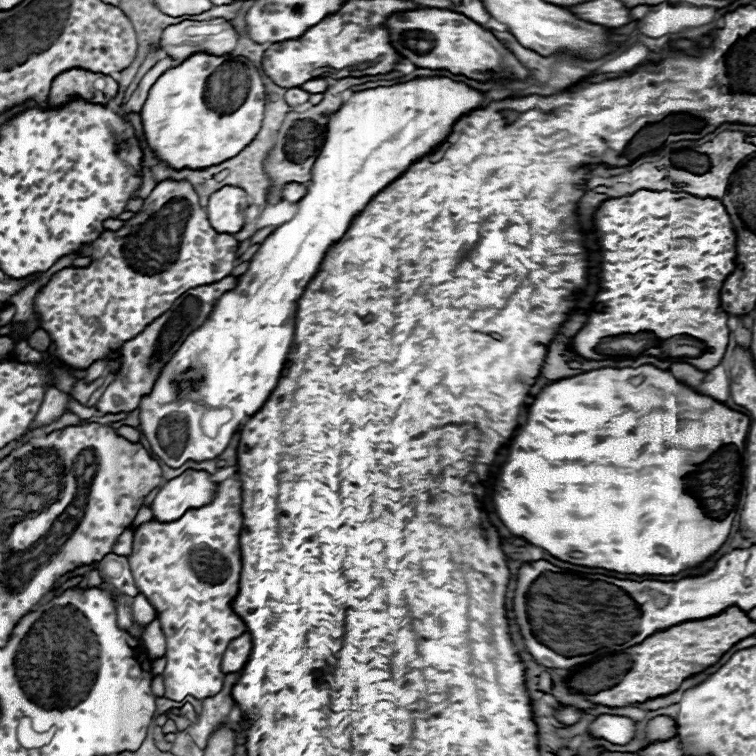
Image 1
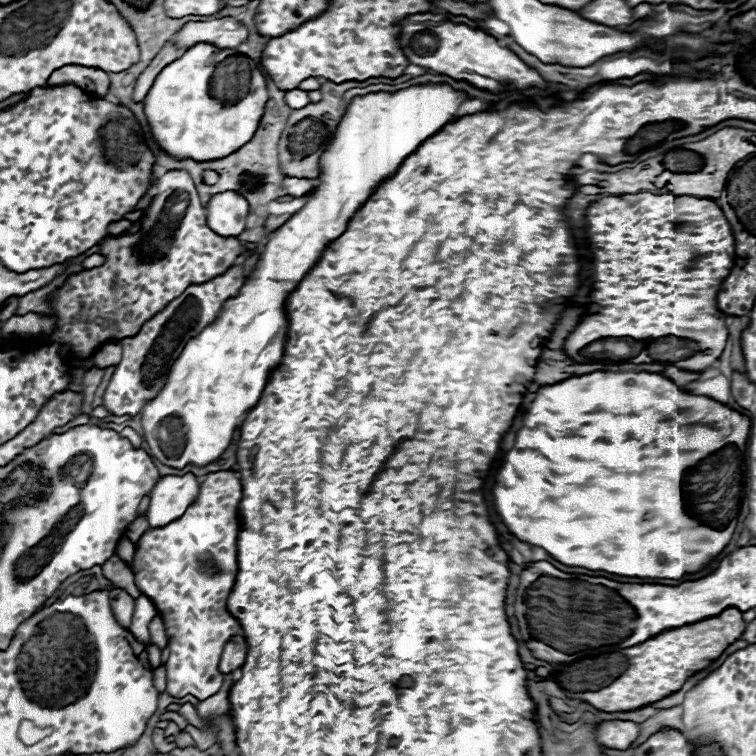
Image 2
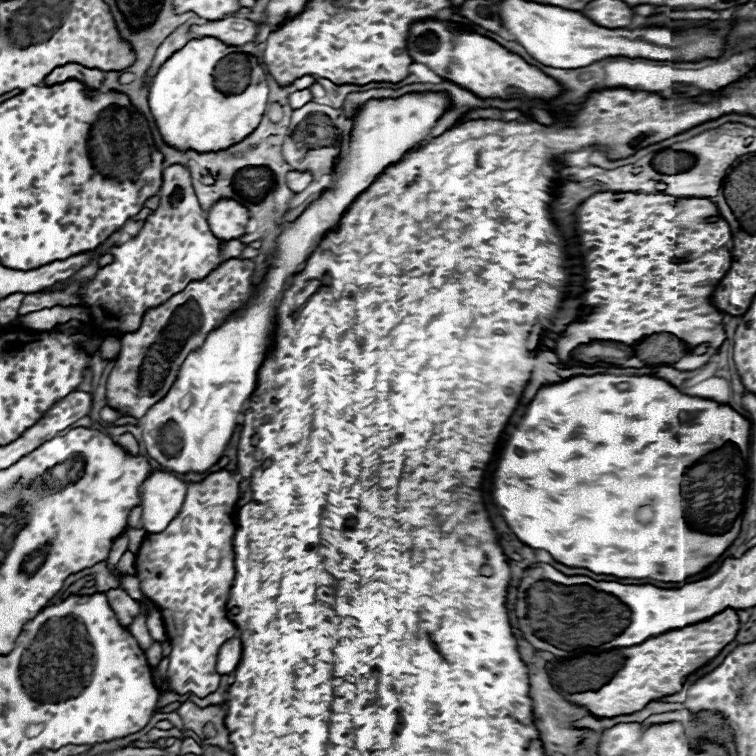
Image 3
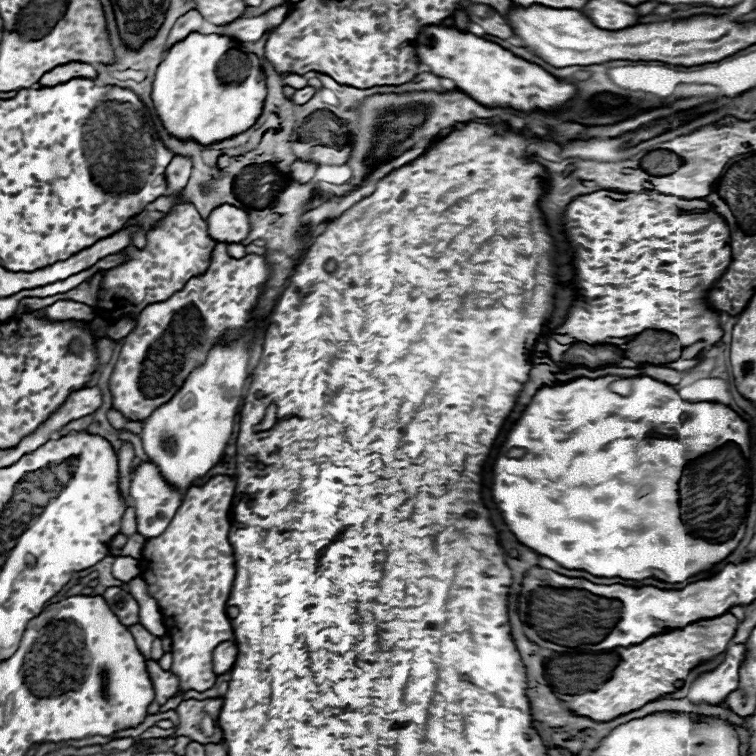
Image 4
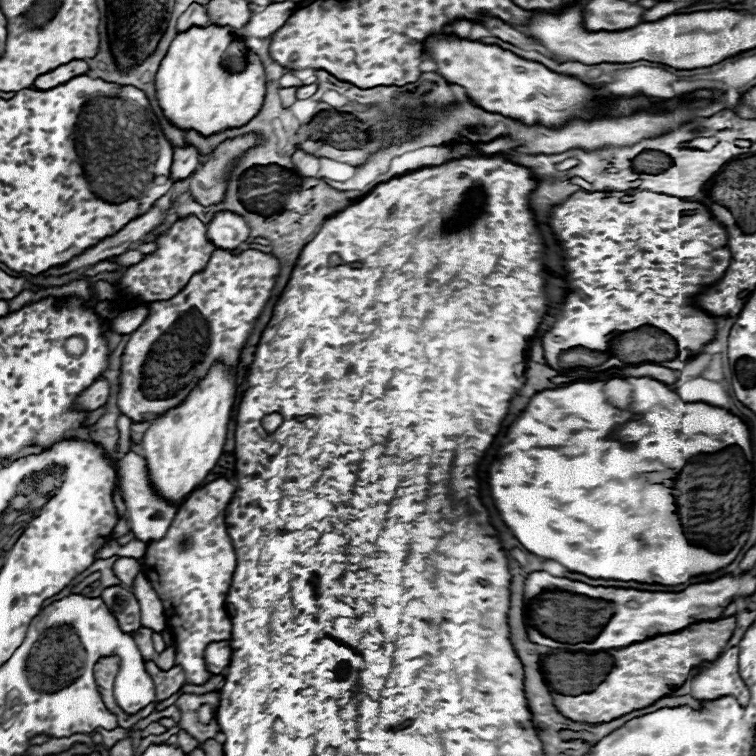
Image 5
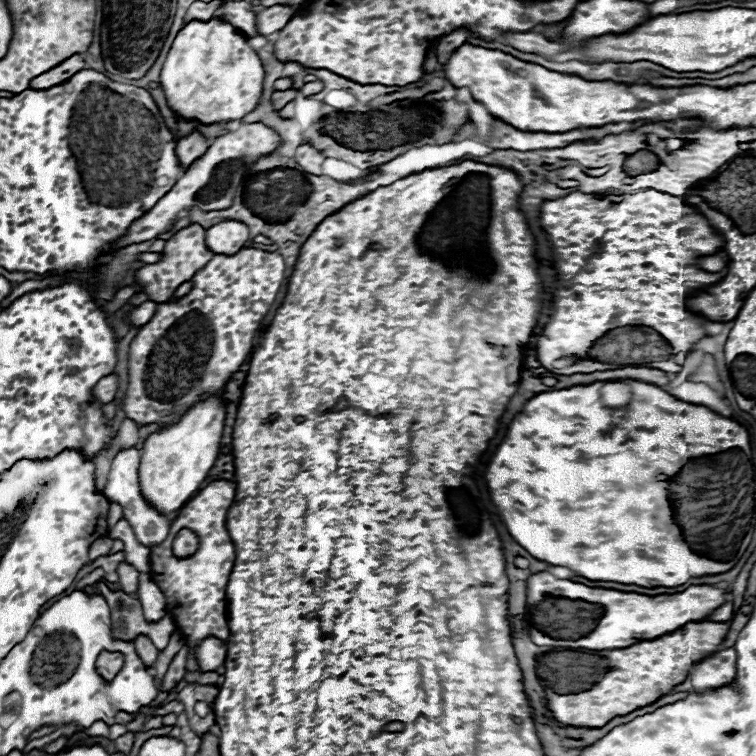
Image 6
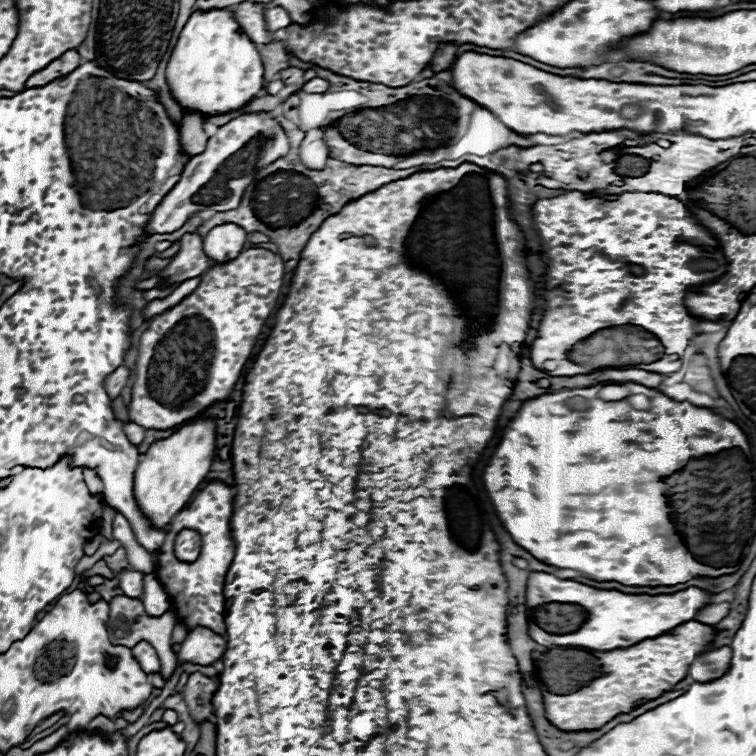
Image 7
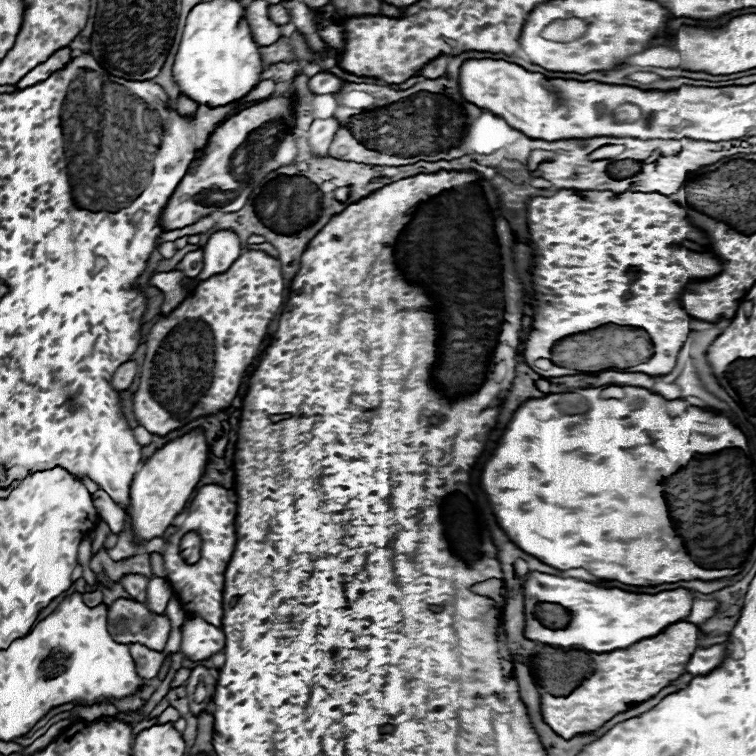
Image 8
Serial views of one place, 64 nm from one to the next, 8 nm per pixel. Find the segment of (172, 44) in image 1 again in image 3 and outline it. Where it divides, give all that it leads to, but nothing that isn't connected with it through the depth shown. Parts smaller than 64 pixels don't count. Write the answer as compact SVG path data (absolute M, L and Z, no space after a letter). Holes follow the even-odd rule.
M228 16L226 20L214 20L206 24L194 24L190 26L190 38L204 38L212 36L226 46L242 46L246 42L252 42L260 24L254 24L244 18Z

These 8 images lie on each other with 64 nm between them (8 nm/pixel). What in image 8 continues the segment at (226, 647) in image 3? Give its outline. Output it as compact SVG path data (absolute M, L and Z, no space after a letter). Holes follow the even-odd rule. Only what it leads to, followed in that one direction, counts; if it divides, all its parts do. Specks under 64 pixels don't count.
M188 618L182 626L182 654L190 660L208 660L224 648L224 632L204 622L202 618Z

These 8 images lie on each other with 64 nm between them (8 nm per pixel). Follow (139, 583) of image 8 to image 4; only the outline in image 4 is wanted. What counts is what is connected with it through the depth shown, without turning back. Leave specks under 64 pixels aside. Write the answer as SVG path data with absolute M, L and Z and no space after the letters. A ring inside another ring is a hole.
M120 556L112 564L112 574L120 582L130 582L132 578L136 578L140 574L140 562L132 556Z

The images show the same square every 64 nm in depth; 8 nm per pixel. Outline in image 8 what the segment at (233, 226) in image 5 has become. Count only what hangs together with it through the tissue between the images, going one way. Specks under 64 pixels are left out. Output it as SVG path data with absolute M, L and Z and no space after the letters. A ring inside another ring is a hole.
M216 230L208 238L208 242L202 250L204 250L204 270L196 278L198 282L206 280L214 274L226 272L230 268L230 264L242 254L242 242L236 232Z

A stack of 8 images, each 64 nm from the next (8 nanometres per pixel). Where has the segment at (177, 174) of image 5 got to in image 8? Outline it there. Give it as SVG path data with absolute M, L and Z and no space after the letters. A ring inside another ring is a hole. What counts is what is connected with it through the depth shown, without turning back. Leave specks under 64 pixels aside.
M184 96L178 98L178 112L180 112L182 116L194 116L194 114L196 114L196 108L198 108L196 102L192 102L192 100L184 98Z

